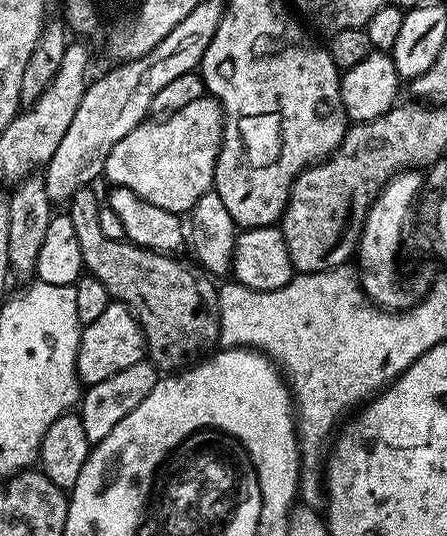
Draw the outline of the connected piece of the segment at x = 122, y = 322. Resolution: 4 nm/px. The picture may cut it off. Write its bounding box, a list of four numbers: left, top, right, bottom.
[75,300,144,386]

